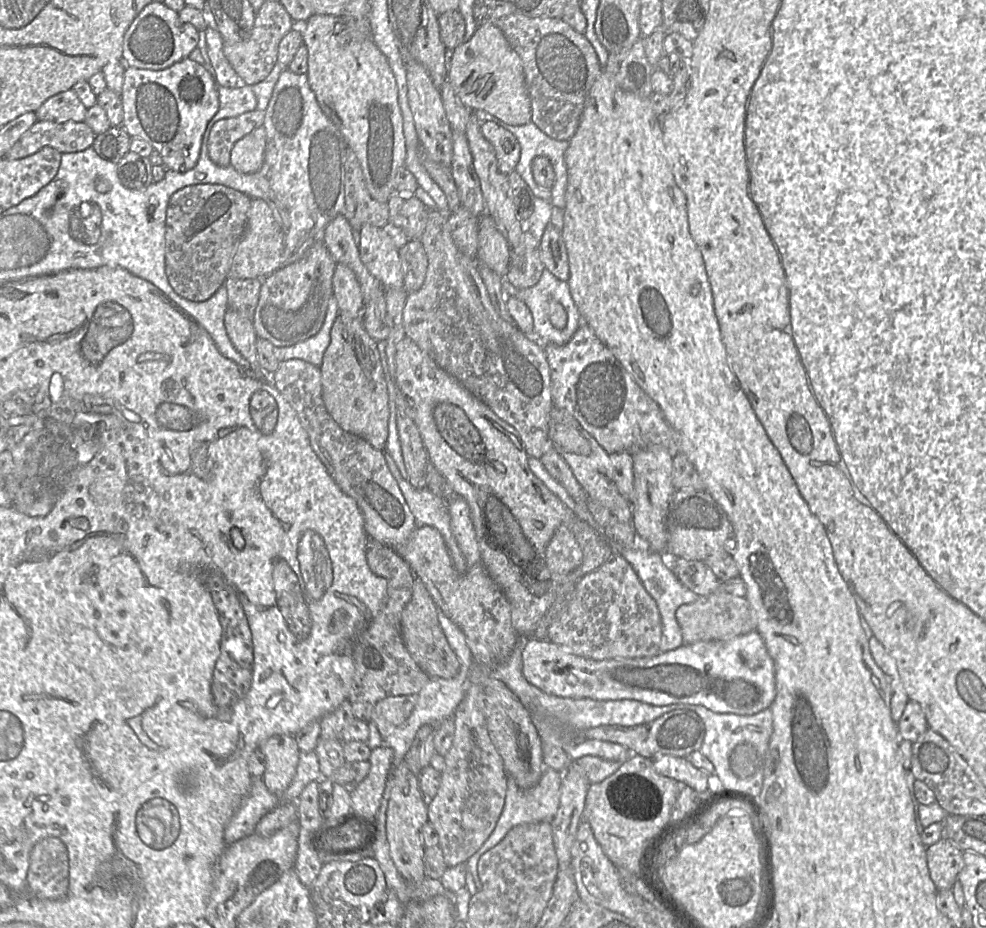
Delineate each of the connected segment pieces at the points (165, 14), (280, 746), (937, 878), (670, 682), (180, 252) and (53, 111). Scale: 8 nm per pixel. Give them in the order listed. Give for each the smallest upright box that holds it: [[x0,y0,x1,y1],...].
[[122,1,200,70],[259,735,299,797],[926,838,964,890],[522,631,776,715],[165,184,252,302],[37,90,87,123]]

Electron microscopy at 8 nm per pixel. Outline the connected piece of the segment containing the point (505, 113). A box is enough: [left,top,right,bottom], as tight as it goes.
[447,24,532,125]

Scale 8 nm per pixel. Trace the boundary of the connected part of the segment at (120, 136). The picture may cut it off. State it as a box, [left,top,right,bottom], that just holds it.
[92,126,132,163]

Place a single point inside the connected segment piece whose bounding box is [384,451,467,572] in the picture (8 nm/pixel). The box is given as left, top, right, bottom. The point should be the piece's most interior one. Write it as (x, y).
(428, 509)

